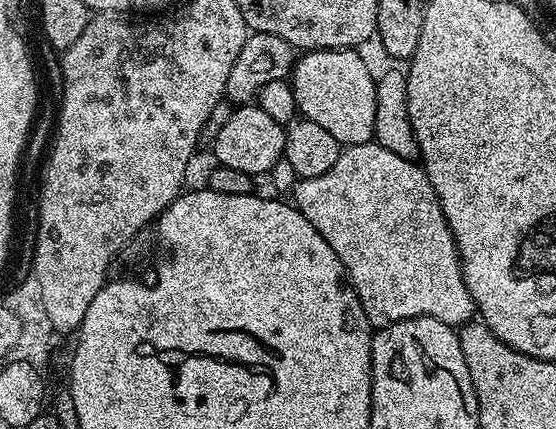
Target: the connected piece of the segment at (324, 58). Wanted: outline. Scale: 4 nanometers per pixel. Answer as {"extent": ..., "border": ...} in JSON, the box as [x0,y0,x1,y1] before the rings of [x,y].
{"extent":[289,48,376,145],"border":[[[323,48],[320,52],[303,52],[291,69],[289,83],[298,115],[329,130],[340,145],[370,144],[375,139],[376,77],[371,76],[360,53],[353,48]]]}

